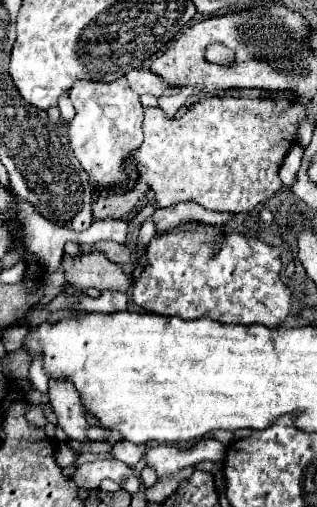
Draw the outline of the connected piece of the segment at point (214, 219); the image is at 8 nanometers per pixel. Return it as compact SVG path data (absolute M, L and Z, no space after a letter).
M176 203L176 205L170 205L170 207L158 207L156 213L154 213L156 231L172 229L172 227L180 225L182 221L190 221L190 219L210 223L210 225L226 225L228 221L234 219L234 215L208 211L208 209L200 207L198 203Z

